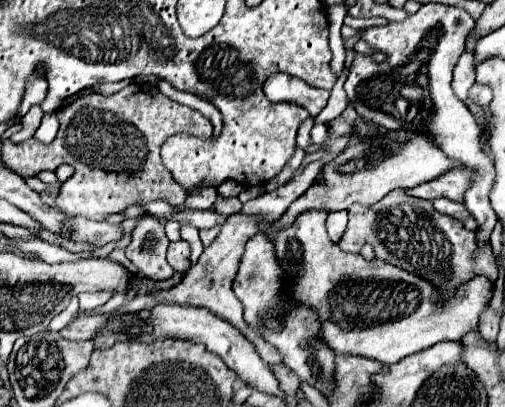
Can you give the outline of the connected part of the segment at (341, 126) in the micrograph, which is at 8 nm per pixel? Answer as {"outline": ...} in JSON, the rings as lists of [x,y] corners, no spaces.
{"outline":[[[349,104],[349,106],[343,110],[341,116],[337,116],[335,120],[331,120],[331,122],[327,124],[329,138],[327,138],[327,142],[323,144],[323,150],[319,150],[317,154],[307,154],[307,156],[303,158],[301,166],[297,168],[297,172],[293,174],[293,178],[291,178],[285,186],[279,186],[277,190],[271,190],[271,192],[263,192],[261,196],[257,196],[257,198],[249,200],[247,204],[243,204],[243,210],[241,210],[239,214],[229,216],[227,222],[225,222],[223,228],[221,228],[219,236],[211,242],[211,246],[207,246],[207,248],[203,250],[203,254],[199,256],[197,264],[191,266],[191,270],[183,276],[183,280],[181,280],[177,286],[173,286],[171,290],[155,292],[155,294],[145,294],[145,296],[139,294],[139,296],[131,298],[129,304],[123,306],[123,308],[117,310],[117,312],[121,312],[121,314],[141,312],[141,310],[151,310],[151,308],[157,306],[157,304],[181,304],[181,306],[207,308],[207,310],[219,314],[221,318],[227,318],[235,328],[239,328],[239,330],[255,344],[259,356],[261,356],[267,364],[271,364],[271,366],[275,366],[275,364],[277,364],[277,366],[283,366],[283,356],[281,356],[271,344],[267,344],[263,338],[255,336],[255,334],[251,332],[251,328],[245,324],[243,306],[241,302],[235,298],[235,294],[233,294],[233,290],[231,290],[231,284],[233,284],[233,278],[235,278],[235,274],[237,274],[239,260],[241,260],[243,250],[245,250],[245,242],[251,240],[257,232],[261,232],[261,226],[263,226],[263,224],[271,224],[271,222],[279,220],[279,216],[289,208],[289,204],[291,204],[293,200],[297,200],[297,198],[317,180],[317,176],[319,176],[319,172],[323,170],[323,166],[325,166],[331,158],[337,156],[337,150],[339,150],[339,148],[343,148],[343,144],[339,144],[337,138],[347,138],[347,142],[349,142],[349,134],[351,134],[351,130],[353,130],[353,124],[355,124],[357,118],[359,118],[359,114],[357,114],[355,108]]]}

